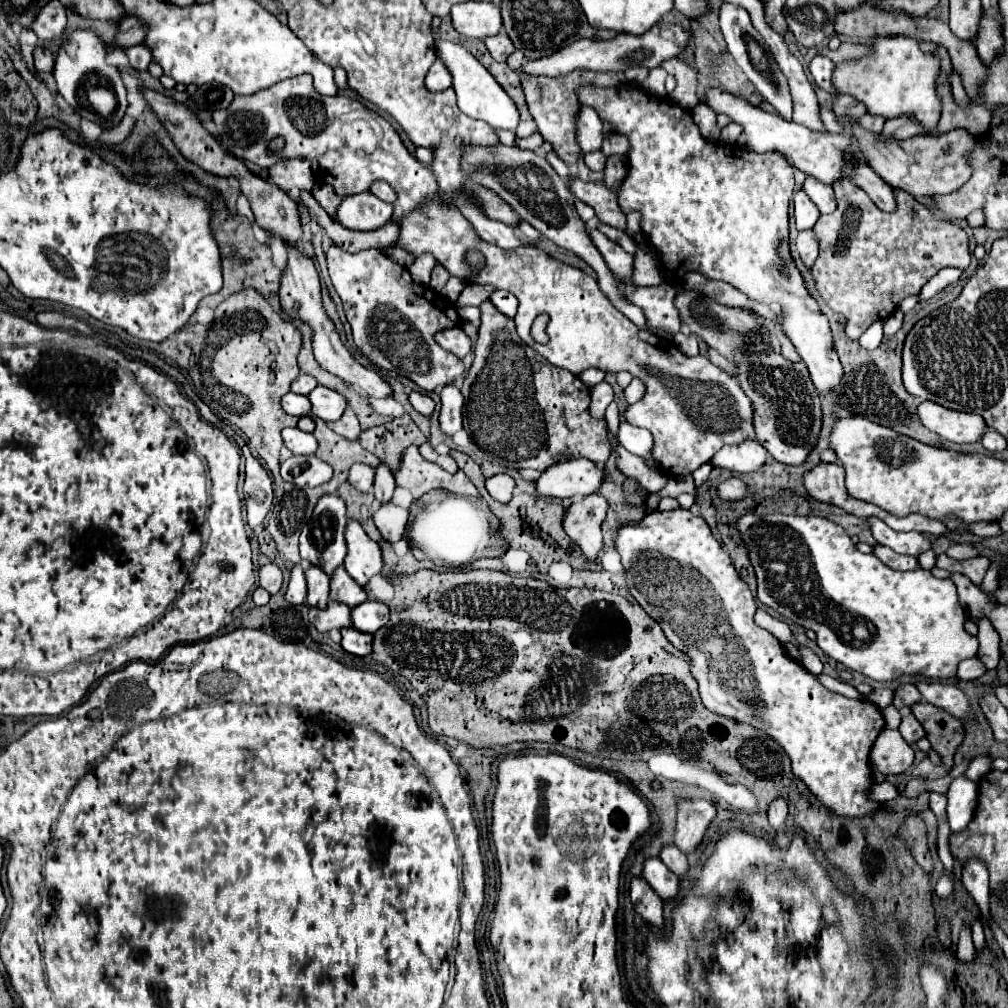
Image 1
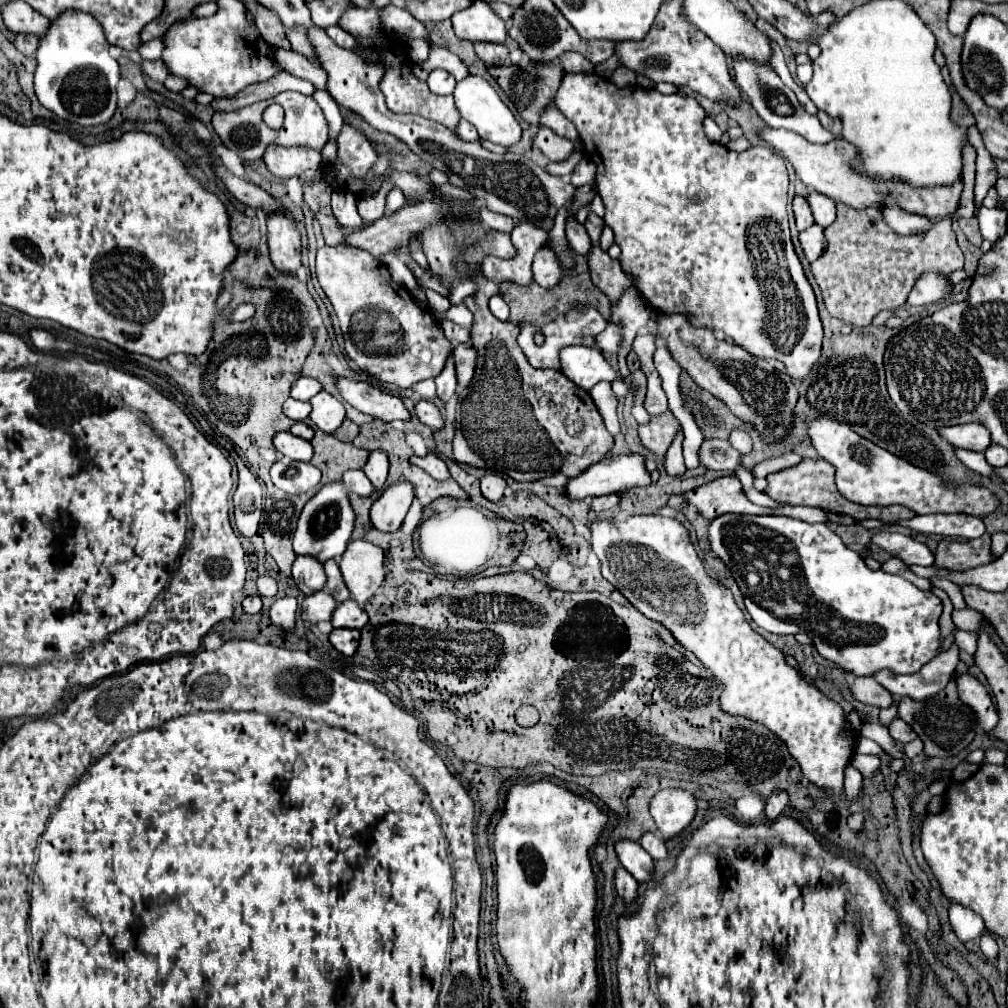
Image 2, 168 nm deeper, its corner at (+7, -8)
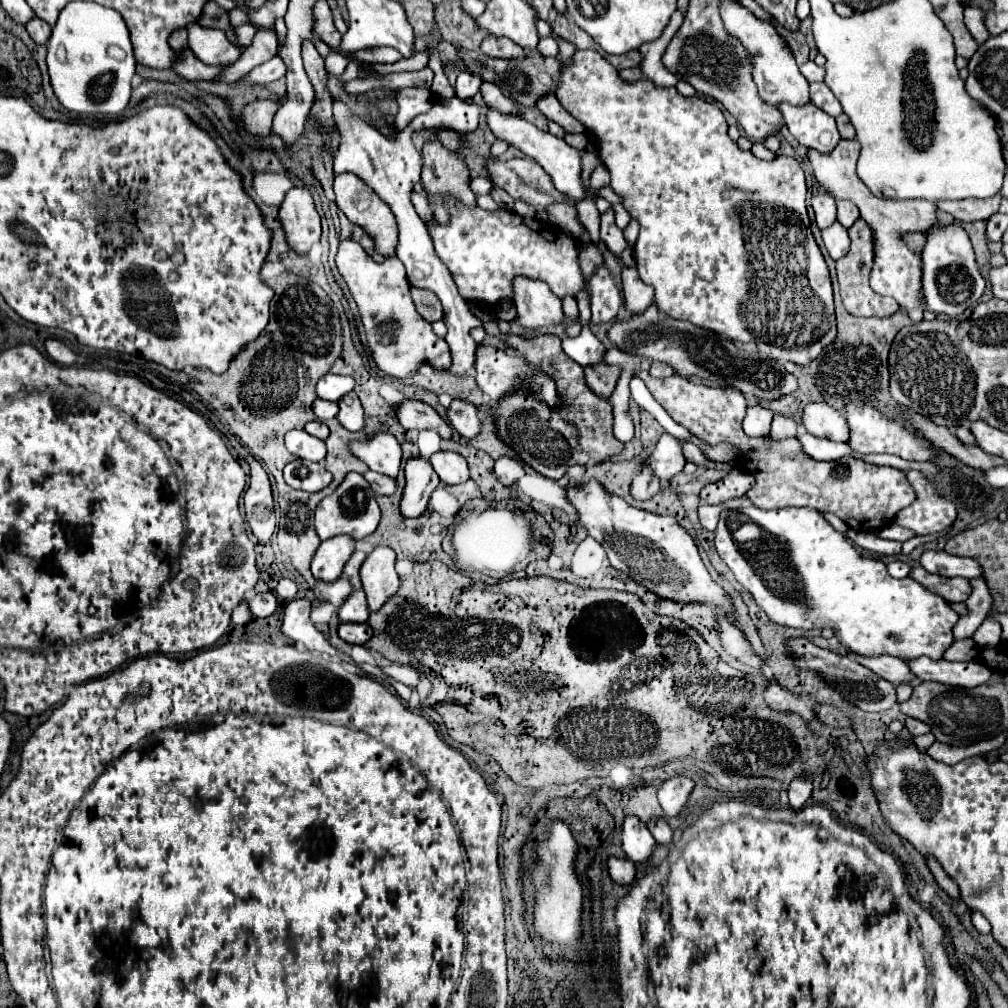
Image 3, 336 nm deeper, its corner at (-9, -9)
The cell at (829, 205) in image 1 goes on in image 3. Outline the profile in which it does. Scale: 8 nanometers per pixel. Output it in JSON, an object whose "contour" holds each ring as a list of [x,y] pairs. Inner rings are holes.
{"contour":[[[838,200],[838,222],[844,228],[850,228],[858,218],[860,218],[860,214],[858,214],[856,204],[852,204],[848,200]]]}

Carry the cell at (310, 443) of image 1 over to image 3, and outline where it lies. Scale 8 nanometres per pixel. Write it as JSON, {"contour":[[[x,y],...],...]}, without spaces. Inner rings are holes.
{"contour":[[[290,430],[286,434],[286,448],[294,456],[310,460],[310,462],[322,462],[326,456],[326,444],[310,436],[306,430]]]}

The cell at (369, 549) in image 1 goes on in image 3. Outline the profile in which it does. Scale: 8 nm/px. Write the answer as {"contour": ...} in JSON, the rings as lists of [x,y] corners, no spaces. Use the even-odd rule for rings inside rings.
{"contour":[[[376,546],[360,568],[362,590],[366,592],[368,610],[376,612],[398,590],[398,574],[394,570],[396,554],[388,546]]]}

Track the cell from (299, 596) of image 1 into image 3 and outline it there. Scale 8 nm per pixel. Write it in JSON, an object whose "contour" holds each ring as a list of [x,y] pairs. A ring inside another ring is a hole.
{"contour":[[[292,600],[284,610],[282,620],[282,634],[292,638],[294,642],[302,642],[310,652],[316,654],[336,654],[332,646],[326,642],[322,632],[316,630],[316,626],[310,620],[310,600]]]}

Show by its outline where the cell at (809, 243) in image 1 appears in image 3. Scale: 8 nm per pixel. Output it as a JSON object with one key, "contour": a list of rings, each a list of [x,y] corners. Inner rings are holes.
{"contour":[[[834,222],[834,226],[828,226],[826,230],[822,230],[822,238],[834,260],[848,254],[850,238],[848,238],[848,230],[840,222]]]}

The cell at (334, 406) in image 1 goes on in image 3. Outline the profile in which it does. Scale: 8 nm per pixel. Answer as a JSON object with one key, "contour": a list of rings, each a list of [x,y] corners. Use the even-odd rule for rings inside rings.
{"contour":[[[348,392],[346,396],[342,396],[338,400],[338,406],[340,406],[340,412],[336,418],[340,420],[340,424],[344,428],[348,428],[352,432],[358,432],[364,428],[364,410],[354,392]]]}

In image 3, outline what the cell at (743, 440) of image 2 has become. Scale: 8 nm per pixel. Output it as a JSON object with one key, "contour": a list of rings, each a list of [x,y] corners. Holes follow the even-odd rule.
{"contour":[[[760,404],[750,406],[744,418],[744,432],[748,436],[766,436],[770,432],[770,422],[772,422],[774,412],[770,408],[764,408]]]}

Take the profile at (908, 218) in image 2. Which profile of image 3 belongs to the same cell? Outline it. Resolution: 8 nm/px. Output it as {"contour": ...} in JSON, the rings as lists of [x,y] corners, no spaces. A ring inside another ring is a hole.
{"contour":[[[956,224],[934,228],[932,232],[928,232],[926,250],[922,250],[922,264],[924,264],[922,284],[924,284],[924,298],[928,310],[946,318],[970,316],[976,304],[980,304],[980,296],[984,294],[986,280],[978,270],[968,234]]]}

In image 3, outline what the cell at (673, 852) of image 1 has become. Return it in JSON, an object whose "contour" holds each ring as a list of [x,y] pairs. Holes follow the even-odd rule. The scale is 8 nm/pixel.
{"contour":[[[652,818],[648,822],[648,830],[656,838],[656,842],[660,842],[660,844],[670,844],[672,842],[672,828],[666,824],[664,818]]]}

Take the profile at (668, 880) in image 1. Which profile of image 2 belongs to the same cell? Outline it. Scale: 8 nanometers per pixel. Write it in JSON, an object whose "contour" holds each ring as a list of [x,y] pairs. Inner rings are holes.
{"contour":[[[620,841],[616,843],[616,853],[618,859],[622,863],[622,867],[626,871],[630,871],[630,875],[636,881],[652,881],[654,877],[654,861],[652,857],[640,847],[640,843],[634,841]]]}

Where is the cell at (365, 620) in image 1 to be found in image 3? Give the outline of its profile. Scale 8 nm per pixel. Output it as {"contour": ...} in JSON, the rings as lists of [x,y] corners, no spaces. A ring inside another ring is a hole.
{"contour":[[[354,590],[348,600],[338,610],[342,622],[366,622],[368,620],[368,606],[366,606],[366,596],[362,590]]]}

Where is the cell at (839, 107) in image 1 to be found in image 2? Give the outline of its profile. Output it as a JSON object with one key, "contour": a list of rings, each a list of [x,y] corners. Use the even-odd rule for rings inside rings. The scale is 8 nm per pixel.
{"contour":[[[818,111],[818,119],[820,119],[820,123],[828,129],[828,131],[832,131],[832,133],[840,133],[842,131],[842,127],[840,127],[840,119],[832,119],[828,113],[824,113],[824,111]]]}

